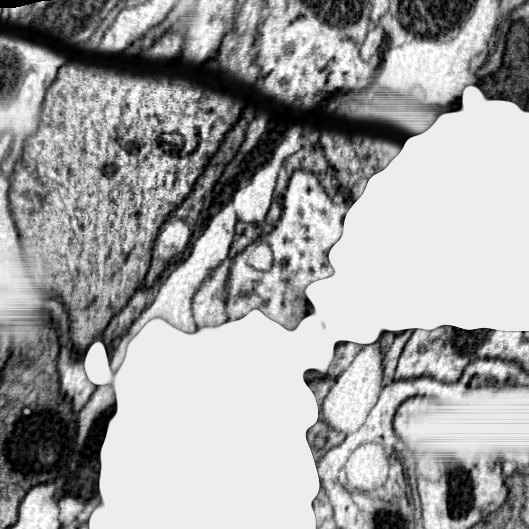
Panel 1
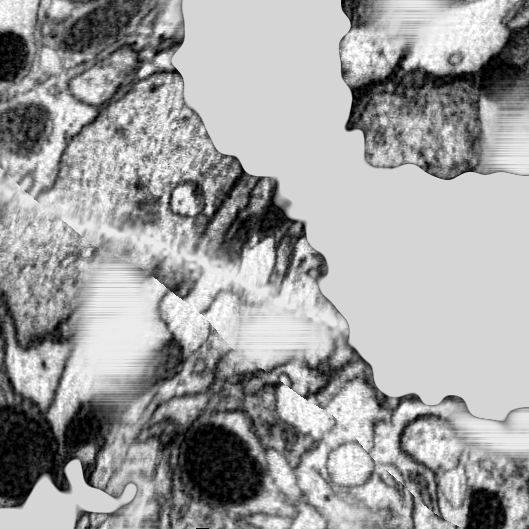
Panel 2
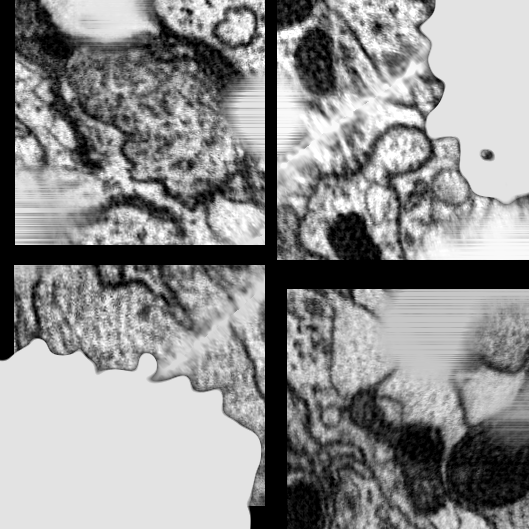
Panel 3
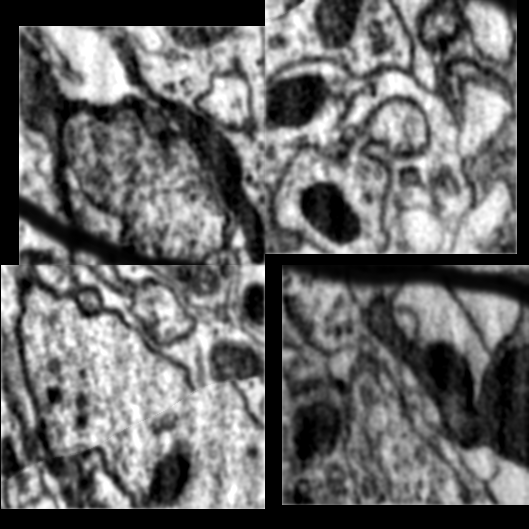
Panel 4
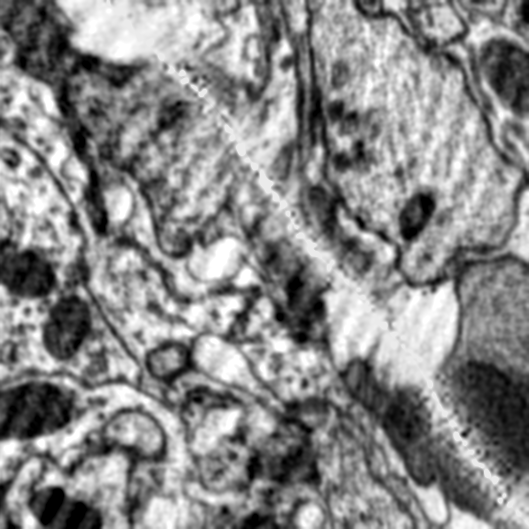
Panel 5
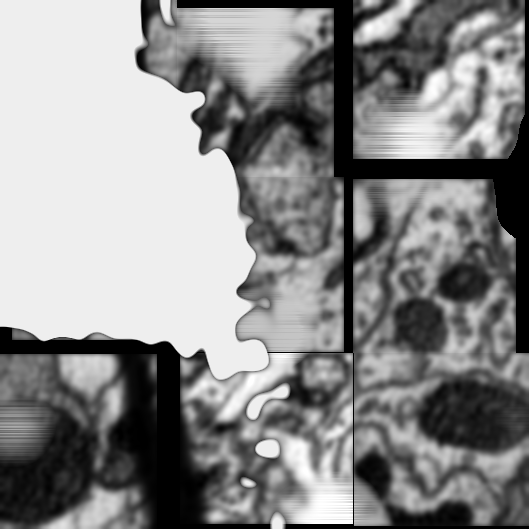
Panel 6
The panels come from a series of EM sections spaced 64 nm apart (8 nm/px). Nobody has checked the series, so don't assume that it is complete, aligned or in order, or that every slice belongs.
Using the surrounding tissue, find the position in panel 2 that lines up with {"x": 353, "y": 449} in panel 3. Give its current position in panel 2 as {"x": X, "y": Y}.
{"x": 166, "y": 402}

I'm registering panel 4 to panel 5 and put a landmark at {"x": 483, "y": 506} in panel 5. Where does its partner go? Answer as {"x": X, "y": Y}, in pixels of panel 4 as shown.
{"x": 527, "y": 459}

